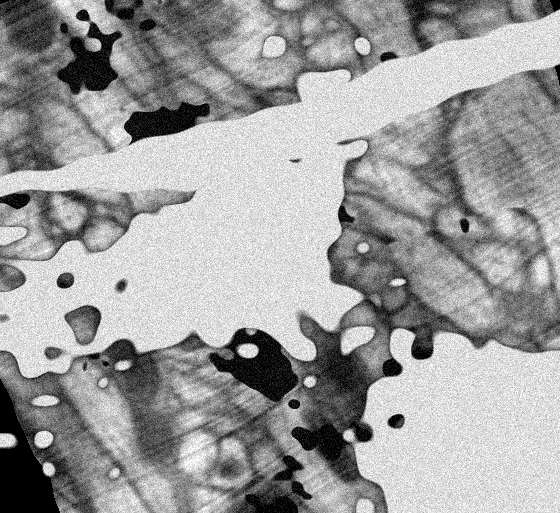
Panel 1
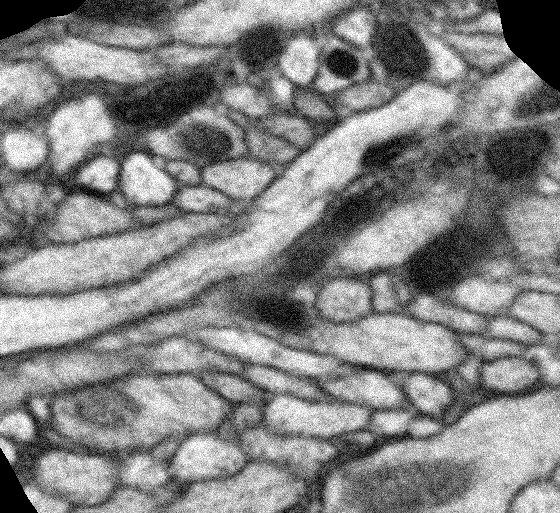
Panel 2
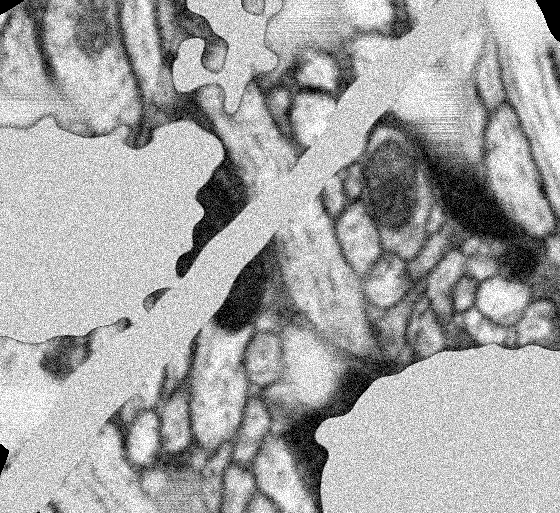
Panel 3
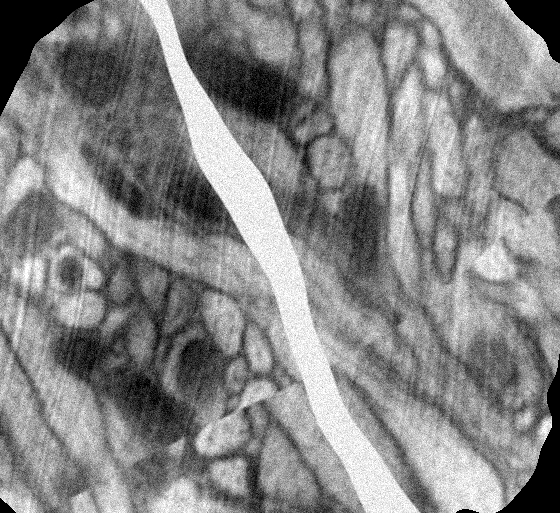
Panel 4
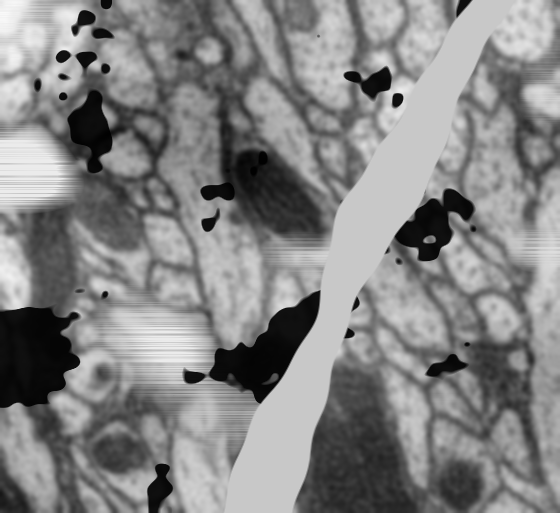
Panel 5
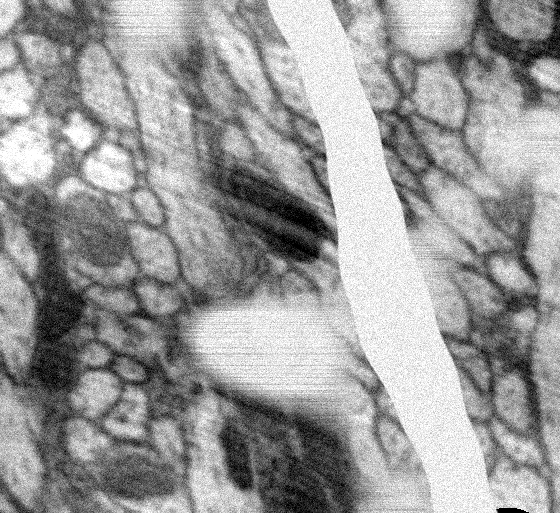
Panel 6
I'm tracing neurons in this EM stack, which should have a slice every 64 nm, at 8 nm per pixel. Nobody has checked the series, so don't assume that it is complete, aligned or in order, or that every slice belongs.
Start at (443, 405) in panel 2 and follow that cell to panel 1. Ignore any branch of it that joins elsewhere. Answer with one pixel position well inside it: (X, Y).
(503, 266)

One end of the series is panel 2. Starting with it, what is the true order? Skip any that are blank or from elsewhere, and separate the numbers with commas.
2, 4, 1, 6, 3, 5

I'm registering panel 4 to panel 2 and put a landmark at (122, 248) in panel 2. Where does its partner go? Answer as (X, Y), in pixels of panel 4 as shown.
(300, 421)

